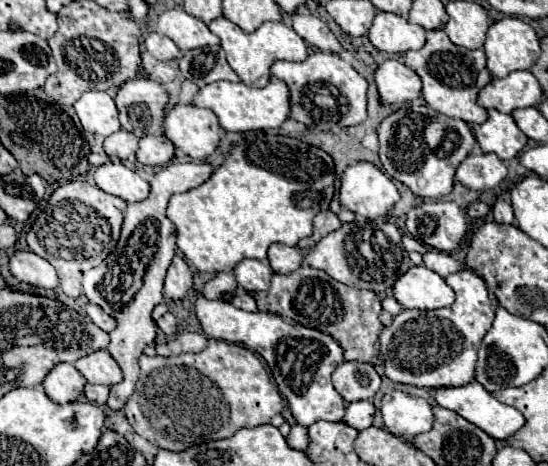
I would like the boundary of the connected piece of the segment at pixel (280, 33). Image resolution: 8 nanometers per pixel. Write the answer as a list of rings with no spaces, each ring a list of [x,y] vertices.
[[[217,18],[209,24],[209,30],[221,38],[221,48],[227,52],[229,66],[237,72],[241,82],[249,86],[265,86],[269,82],[269,68],[275,60],[301,62],[307,58],[307,44],[301,40],[301,36],[297,36],[297,32],[293,32],[293,28],[285,26],[283,22],[265,22],[255,32],[247,34],[227,18]]]

